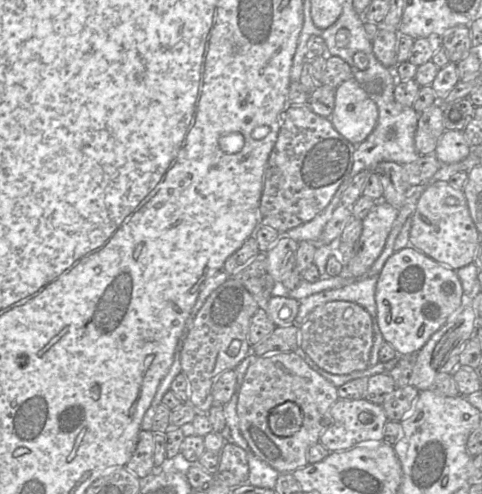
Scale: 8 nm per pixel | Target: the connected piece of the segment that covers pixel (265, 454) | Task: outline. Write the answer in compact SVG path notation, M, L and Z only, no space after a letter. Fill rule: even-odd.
M286 352L258 357L247 368L243 382L238 390L236 411L239 418L239 429L256 457L279 473L292 473L308 464L307 452L311 446L319 443L321 432L325 426L325 416L338 399L337 387L314 371L298 353ZM284 402L295 403L302 413L302 424L299 430L289 437L275 435L268 425L270 411Z

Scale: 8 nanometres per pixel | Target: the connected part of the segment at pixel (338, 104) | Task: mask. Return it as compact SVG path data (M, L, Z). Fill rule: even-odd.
M349 79L335 89L335 105L329 119L344 138L358 145L375 128L378 108L366 90L355 79Z

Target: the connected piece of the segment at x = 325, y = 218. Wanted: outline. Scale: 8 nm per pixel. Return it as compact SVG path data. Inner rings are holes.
M349 179L340 185L329 205L321 213L312 220L281 233L281 236L291 238L298 243L303 241L319 242L326 224L332 217L333 211L341 204L341 196L348 185Z

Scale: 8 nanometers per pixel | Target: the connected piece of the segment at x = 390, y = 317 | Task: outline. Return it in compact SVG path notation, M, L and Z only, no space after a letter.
M408 246L392 254L378 275L375 291L377 323L386 343L400 356L415 355L465 303L455 270Z

